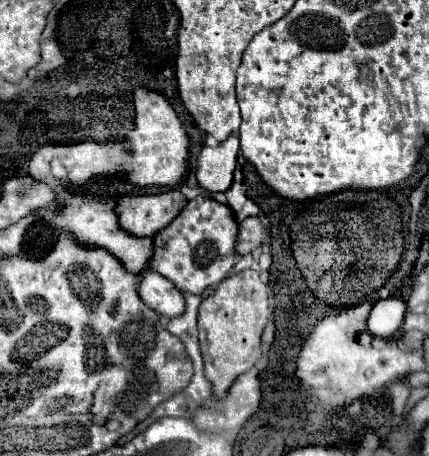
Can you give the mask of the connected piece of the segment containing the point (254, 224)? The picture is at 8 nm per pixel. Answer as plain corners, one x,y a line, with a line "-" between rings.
244,218
238,222
238,236
236,236
236,254
248,254
262,242
264,226
258,218

